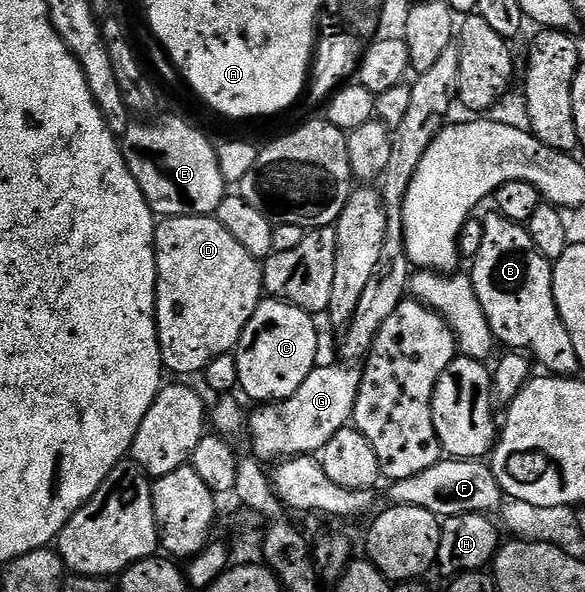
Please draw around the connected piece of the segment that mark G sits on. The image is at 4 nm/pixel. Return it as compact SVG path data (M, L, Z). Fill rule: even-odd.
M339 365L340 367L322 366L315 366L314 371L308 373L304 385L300 385L300 389L296 389L296 393L292 393L292 397L285 400L284 406L270 405L265 408L266 455L270 459L274 459L273 461L289 459L295 455L320 453L324 449L324 445L328 445L328 441L332 441L332 437L336 437L336 433L340 433L340 429L353 420L356 397L360 393L361 370L354 365Z

